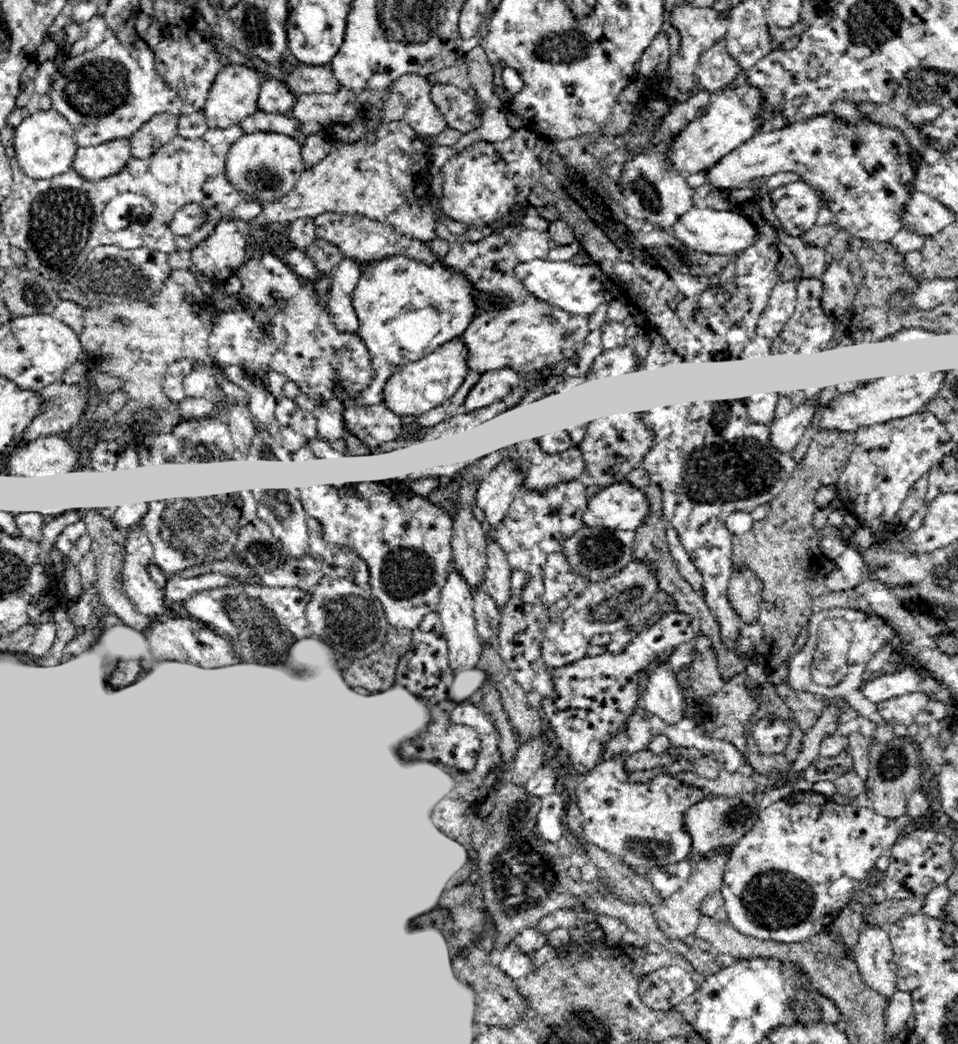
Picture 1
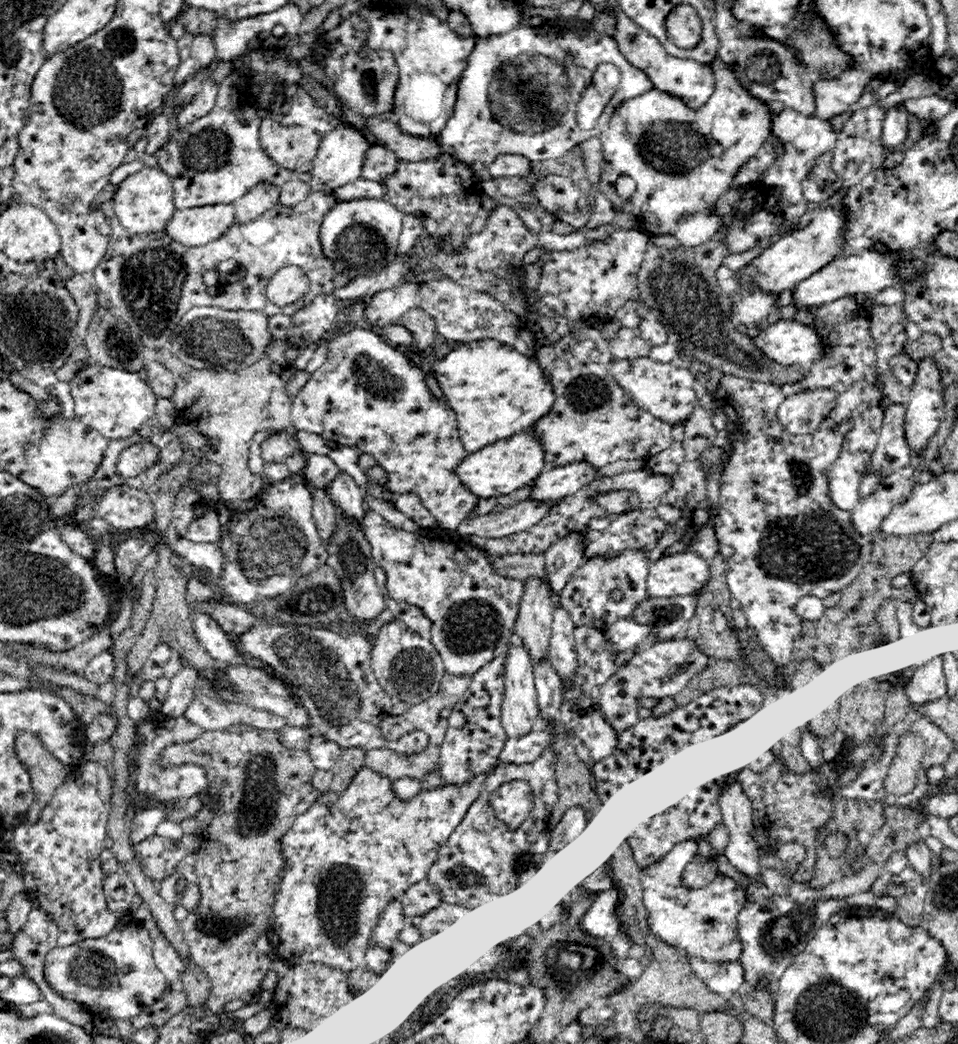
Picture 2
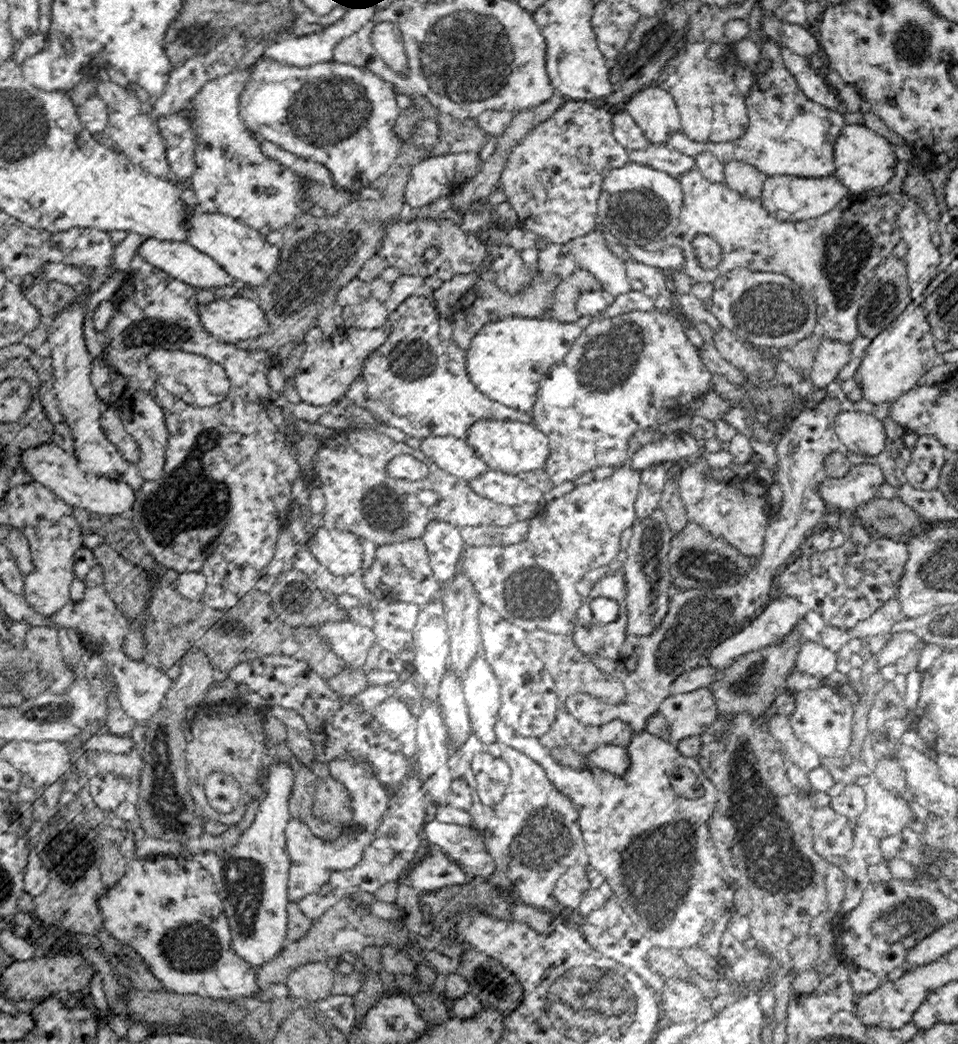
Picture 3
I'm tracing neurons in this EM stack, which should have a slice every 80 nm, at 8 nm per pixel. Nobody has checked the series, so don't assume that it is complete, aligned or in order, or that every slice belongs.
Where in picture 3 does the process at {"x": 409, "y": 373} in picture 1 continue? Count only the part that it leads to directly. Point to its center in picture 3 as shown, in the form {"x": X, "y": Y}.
{"x": 514, "y": 447}

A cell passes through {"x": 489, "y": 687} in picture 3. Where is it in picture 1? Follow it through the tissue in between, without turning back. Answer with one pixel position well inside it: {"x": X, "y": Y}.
{"x": 455, "y": 610}

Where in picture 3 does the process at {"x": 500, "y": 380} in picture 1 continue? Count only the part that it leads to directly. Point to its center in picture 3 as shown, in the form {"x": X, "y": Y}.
{"x": 453, "y": 455}

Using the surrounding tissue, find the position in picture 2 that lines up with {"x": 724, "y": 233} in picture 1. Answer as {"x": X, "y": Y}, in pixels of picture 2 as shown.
{"x": 818, "y": 347}

